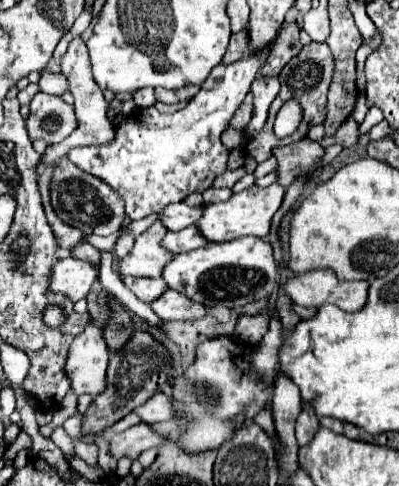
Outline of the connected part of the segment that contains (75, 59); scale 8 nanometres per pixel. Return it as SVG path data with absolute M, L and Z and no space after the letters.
M81 36L73 38L69 42L69 48L65 52L65 56L61 58L61 72L63 76L67 76L69 80L69 90L75 98L75 114L77 114L77 120L79 120L79 128L69 136L65 138L61 144L51 144L47 148L47 152L43 154L41 162L45 166L57 162L61 156L67 154L69 148L73 146L99 146L99 144L107 144L113 140L115 136L115 126L109 122L107 118L107 102L103 98L103 92L99 90L99 86L95 86L95 80L91 76L91 64L89 64L89 54L87 54L87 46L85 46L85 40Z

